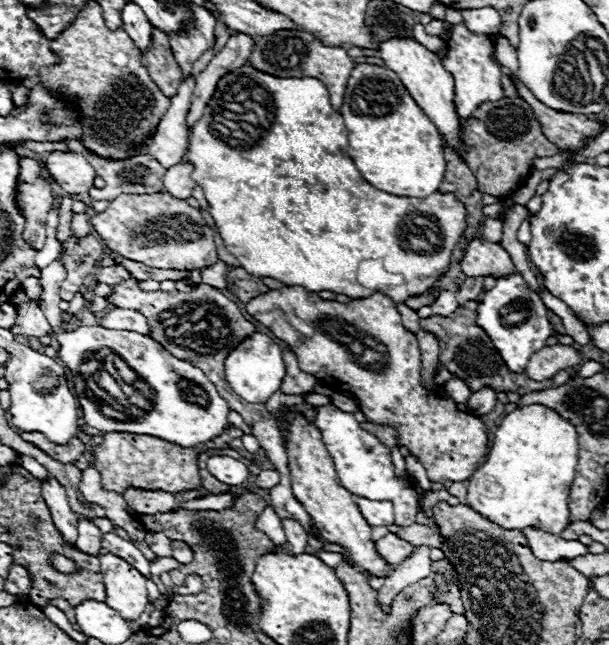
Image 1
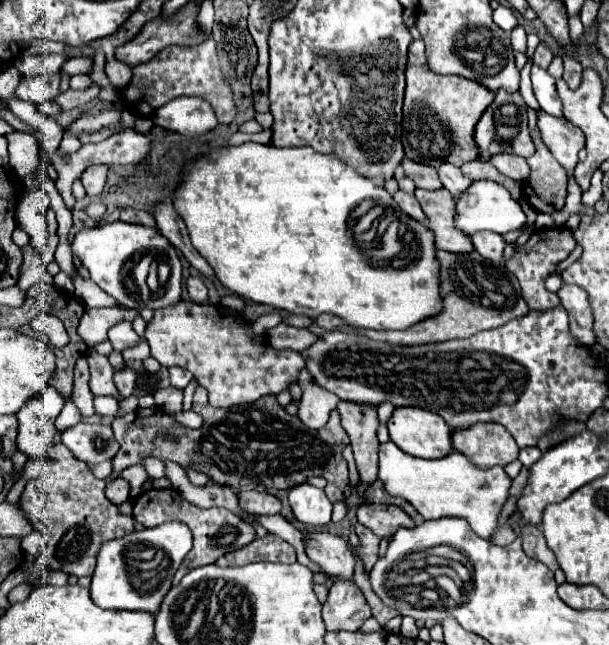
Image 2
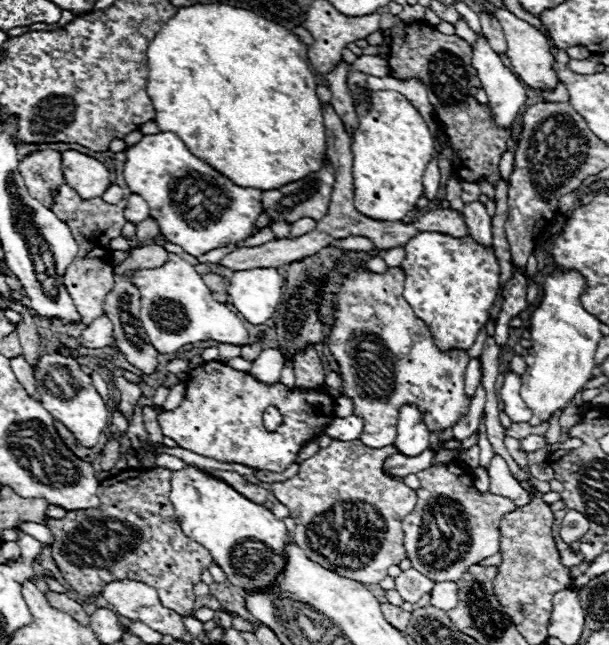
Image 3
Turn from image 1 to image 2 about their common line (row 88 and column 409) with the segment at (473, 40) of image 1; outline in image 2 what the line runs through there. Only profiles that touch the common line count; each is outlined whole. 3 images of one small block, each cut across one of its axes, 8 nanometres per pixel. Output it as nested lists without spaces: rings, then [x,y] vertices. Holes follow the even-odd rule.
[[[380,444],[380,472],[378,478],[384,482],[388,494],[408,500],[424,520],[434,520],[442,516],[466,518],[470,528],[480,538],[490,538],[498,528],[498,514],[508,498],[512,480],[506,476],[504,468],[496,466],[490,470],[480,470],[472,466],[466,456],[452,452],[444,460],[420,460],[402,452],[396,444]]]

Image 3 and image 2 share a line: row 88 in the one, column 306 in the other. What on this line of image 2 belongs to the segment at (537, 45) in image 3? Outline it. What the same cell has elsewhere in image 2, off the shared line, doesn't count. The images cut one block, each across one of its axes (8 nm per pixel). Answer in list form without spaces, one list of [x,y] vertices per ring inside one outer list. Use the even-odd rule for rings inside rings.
[[[314,532],[306,540],[306,554],[314,560],[326,574],[350,580],[354,576],[354,556],[348,548],[348,542],[340,536],[328,532]]]

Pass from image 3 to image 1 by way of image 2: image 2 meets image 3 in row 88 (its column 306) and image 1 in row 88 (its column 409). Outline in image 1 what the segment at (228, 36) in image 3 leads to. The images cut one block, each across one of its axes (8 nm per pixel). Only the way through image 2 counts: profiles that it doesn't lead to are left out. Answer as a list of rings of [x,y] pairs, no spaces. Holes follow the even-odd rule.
[[[250,64],[228,74],[252,74],[252,100],[262,106],[262,128],[268,134],[248,150],[230,148],[226,142],[214,138],[210,128],[212,110],[206,110],[204,118],[190,130],[186,160],[194,166],[192,178],[204,190],[226,250],[238,258],[244,270],[258,278],[268,276],[288,286],[304,286],[310,292],[330,290],[352,298],[366,298],[374,292],[358,284],[358,264],[362,260],[382,258],[384,268],[392,268],[406,278],[404,284],[396,286],[394,302],[404,302],[424,292],[448,270],[450,254],[466,228],[466,210],[452,194],[434,192],[426,198],[408,198],[382,192],[368,184],[348,156],[346,126],[340,112],[332,108],[324,82],[316,78],[276,78],[256,72]]]

